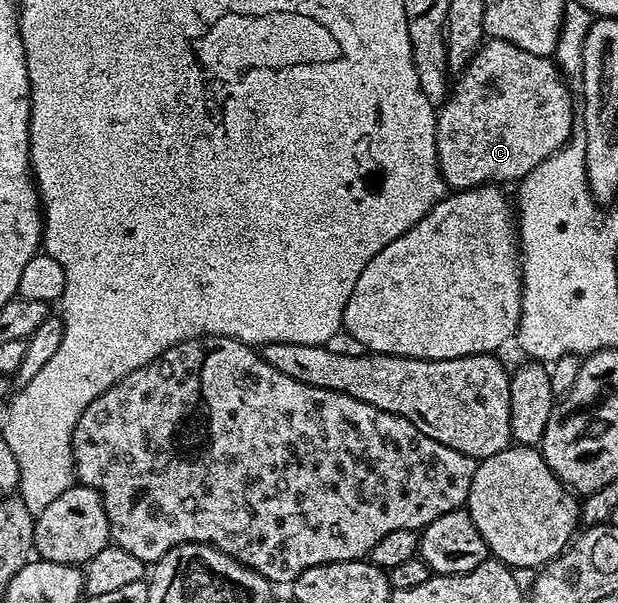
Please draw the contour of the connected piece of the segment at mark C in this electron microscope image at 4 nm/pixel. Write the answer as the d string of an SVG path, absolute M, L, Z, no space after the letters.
M488 39L457 79L436 117L436 166L449 188L467 191L469 187L515 184L526 178L534 165L562 149L572 135L572 95L560 68L549 57L526 53L510 41Z

